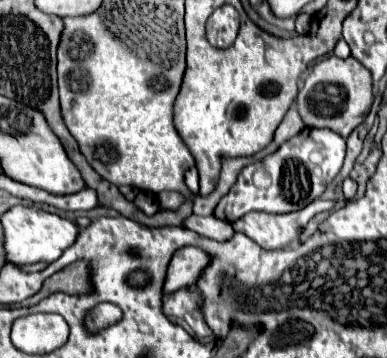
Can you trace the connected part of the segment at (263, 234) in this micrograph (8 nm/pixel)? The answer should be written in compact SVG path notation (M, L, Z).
M314 200L302 210L290 212L290 214L268 214L268 212L248 212L240 220L236 220L232 226L236 232L242 232L256 240L266 250L272 248L286 248L288 242L300 236L308 220L324 210L334 208L334 202L330 200Z

